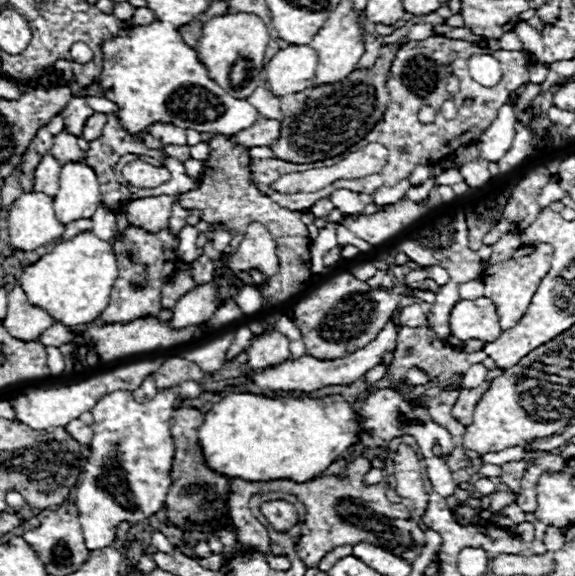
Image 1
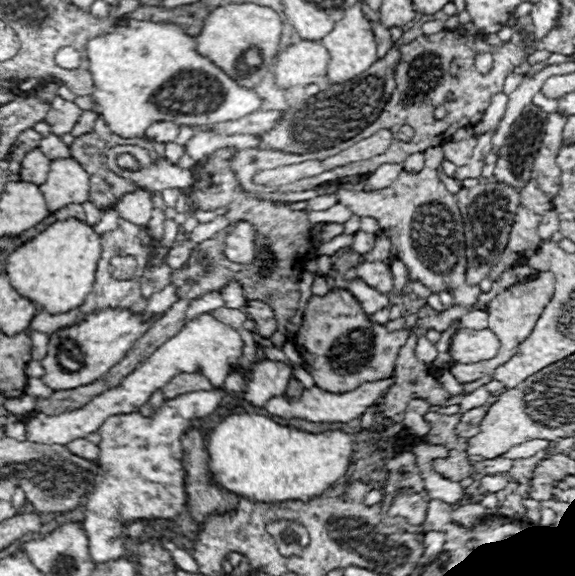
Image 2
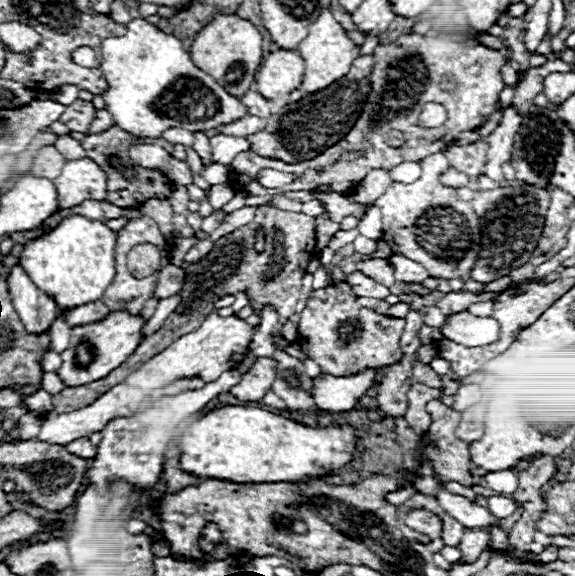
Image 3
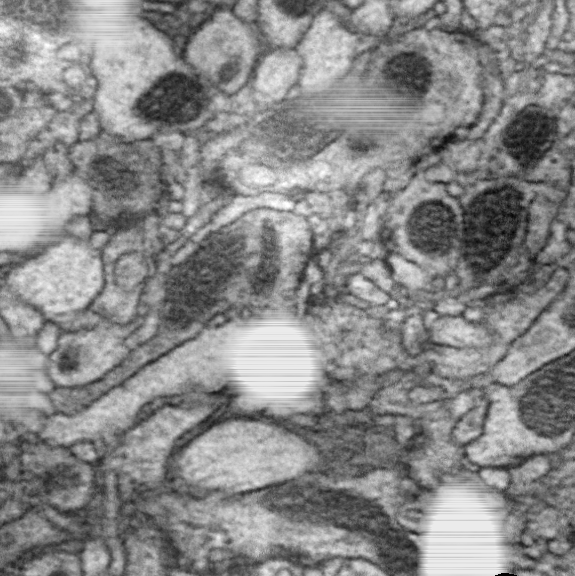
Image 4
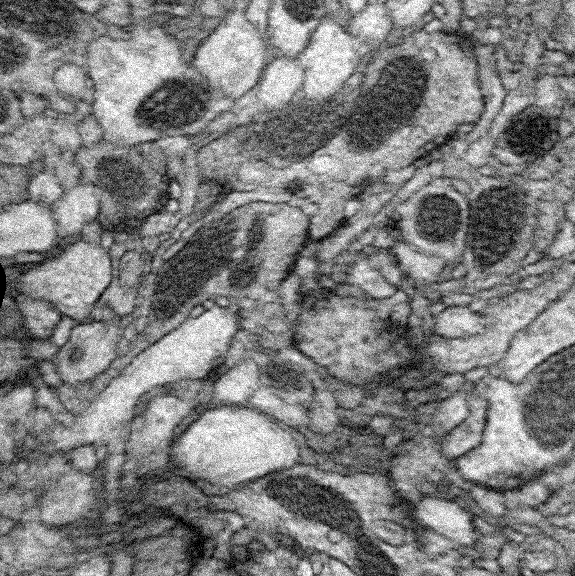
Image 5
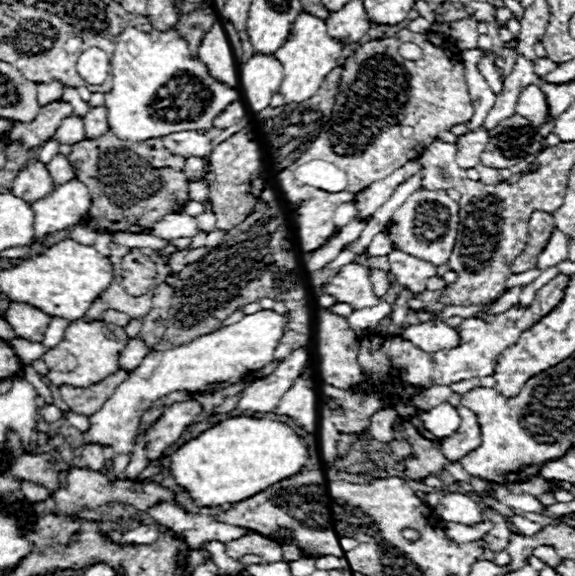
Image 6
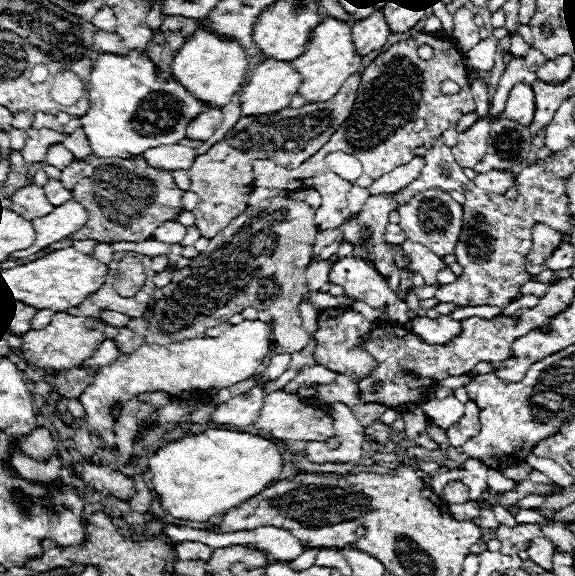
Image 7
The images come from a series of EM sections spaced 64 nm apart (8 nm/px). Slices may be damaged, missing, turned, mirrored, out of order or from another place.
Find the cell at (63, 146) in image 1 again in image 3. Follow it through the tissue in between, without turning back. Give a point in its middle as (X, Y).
(72, 149)

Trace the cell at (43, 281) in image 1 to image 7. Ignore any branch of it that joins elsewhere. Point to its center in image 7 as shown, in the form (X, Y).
(55, 282)

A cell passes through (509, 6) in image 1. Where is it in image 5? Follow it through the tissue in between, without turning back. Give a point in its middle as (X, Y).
(477, 6)

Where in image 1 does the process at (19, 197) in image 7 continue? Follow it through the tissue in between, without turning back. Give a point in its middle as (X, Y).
(47, 177)

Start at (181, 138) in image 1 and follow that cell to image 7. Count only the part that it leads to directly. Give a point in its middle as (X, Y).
(169, 157)

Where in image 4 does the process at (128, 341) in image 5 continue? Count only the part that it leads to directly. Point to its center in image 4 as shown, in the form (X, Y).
(152, 323)

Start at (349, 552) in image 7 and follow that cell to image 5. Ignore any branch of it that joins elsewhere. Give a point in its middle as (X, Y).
(344, 575)

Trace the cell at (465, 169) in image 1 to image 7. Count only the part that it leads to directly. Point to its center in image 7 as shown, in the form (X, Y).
(472, 146)

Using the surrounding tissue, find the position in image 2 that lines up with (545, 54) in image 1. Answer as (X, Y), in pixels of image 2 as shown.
(540, 45)

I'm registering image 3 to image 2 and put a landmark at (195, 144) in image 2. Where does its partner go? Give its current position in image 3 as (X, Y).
(210, 145)

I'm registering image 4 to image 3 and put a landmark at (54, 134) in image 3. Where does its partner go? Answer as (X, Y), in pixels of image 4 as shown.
(44, 141)

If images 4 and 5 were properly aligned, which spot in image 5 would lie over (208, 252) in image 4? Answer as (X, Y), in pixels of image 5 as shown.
(196, 246)

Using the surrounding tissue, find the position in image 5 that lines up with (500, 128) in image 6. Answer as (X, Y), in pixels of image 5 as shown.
(511, 122)

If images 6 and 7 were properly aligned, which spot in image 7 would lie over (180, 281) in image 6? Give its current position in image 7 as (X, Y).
(170, 284)

